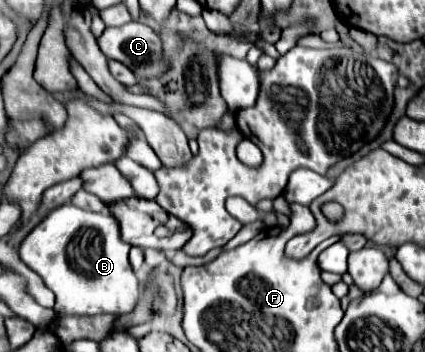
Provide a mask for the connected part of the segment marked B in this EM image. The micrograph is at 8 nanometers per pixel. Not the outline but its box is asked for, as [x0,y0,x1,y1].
[20,204,140,314]

